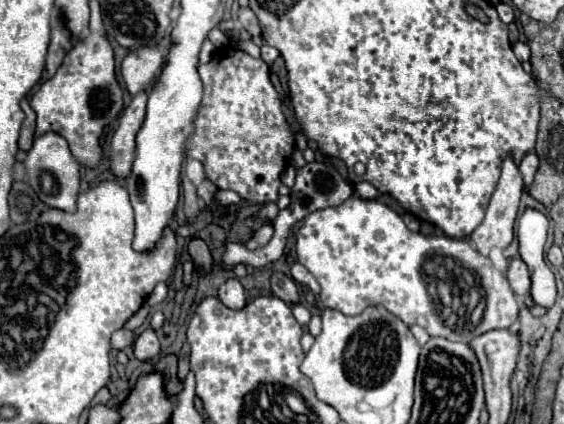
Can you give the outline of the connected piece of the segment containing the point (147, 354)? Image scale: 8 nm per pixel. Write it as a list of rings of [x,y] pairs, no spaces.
[[[145,330],[141,332],[135,342],[133,342],[133,354],[137,360],[149,360],[149,358],[155,358],[159,354],[159,340],[155,336],[155,330]]]

